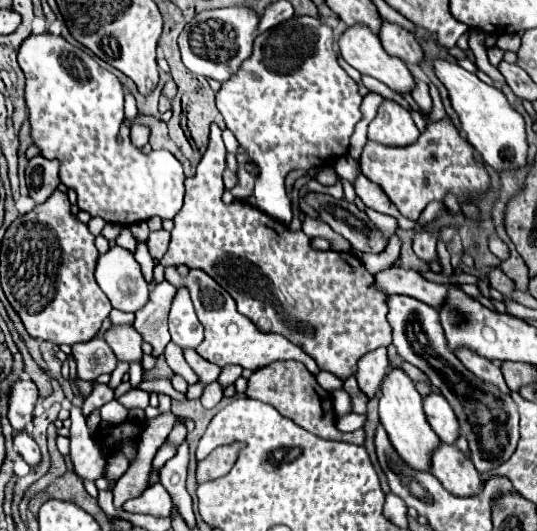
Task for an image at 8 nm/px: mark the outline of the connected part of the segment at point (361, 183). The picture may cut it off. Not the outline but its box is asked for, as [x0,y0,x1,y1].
[354,175,416,229]

